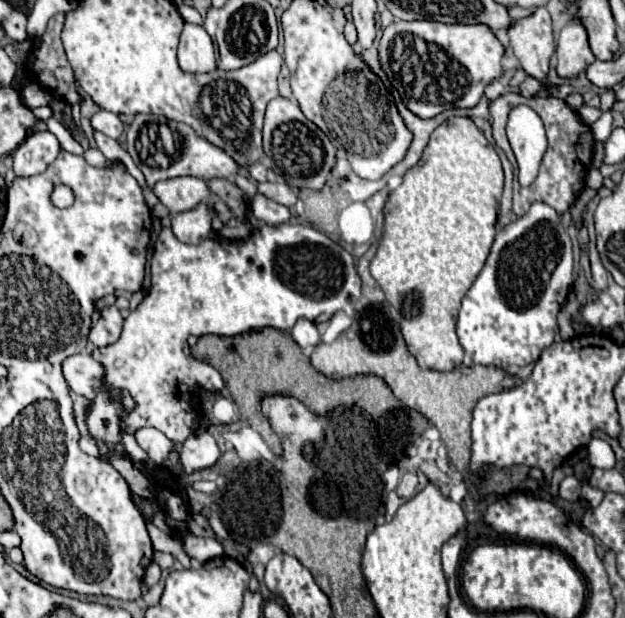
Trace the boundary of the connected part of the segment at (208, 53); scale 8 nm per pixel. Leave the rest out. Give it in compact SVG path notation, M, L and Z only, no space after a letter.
M184 23L178 45L178 63L188 73L208 73L216 69L216 51L202 25Z

